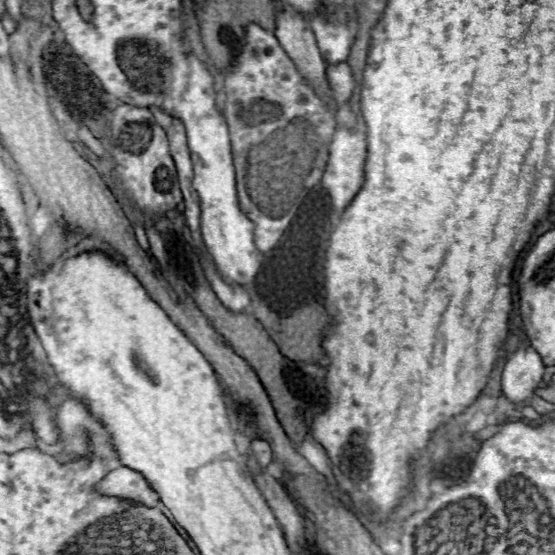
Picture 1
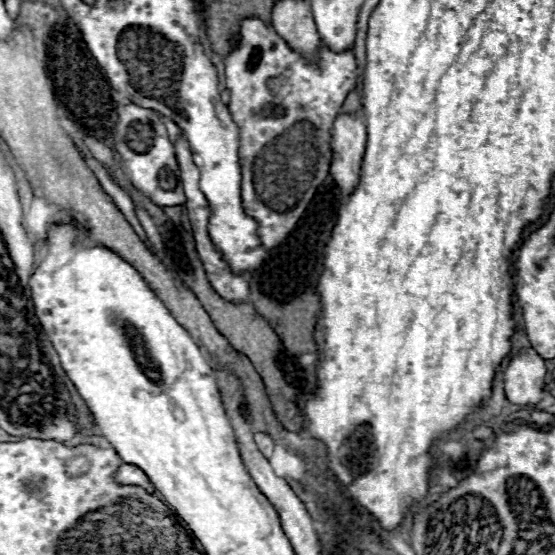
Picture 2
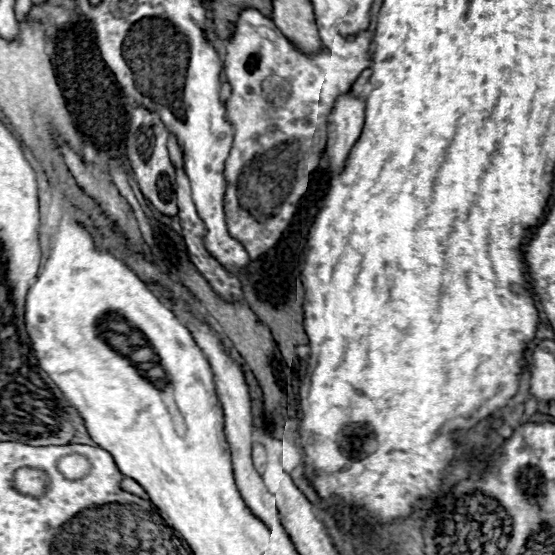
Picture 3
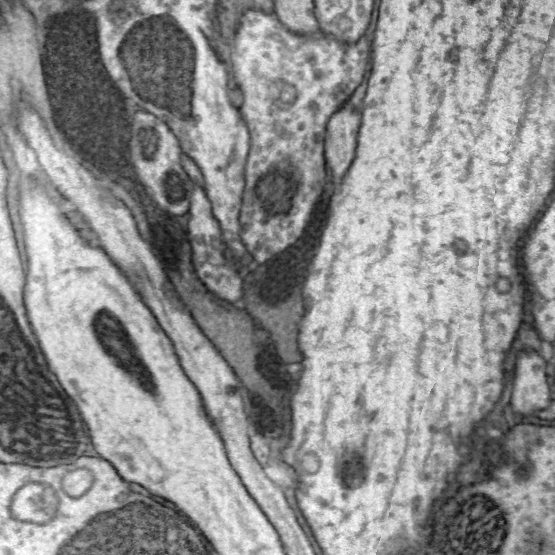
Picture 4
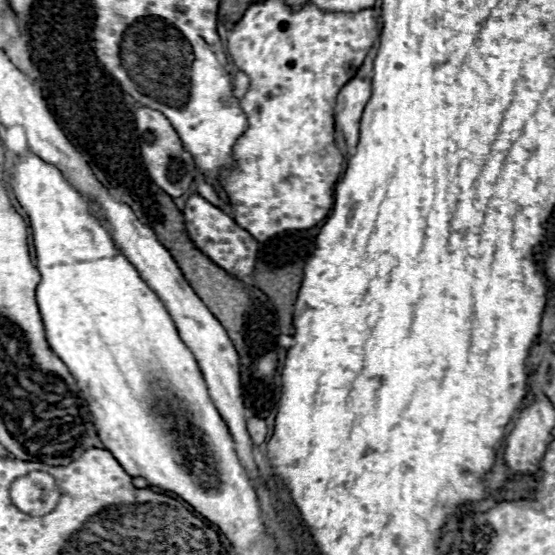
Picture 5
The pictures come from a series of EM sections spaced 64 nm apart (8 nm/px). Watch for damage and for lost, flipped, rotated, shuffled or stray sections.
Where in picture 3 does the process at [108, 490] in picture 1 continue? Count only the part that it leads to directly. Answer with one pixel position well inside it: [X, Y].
[130, 486]

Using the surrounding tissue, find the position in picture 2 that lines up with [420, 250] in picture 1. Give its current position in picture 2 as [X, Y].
[417, 246]

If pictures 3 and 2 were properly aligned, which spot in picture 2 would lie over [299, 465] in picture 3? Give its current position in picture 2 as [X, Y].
[299, 476]

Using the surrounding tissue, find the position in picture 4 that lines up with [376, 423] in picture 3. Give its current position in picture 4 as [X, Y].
[370, 448]

